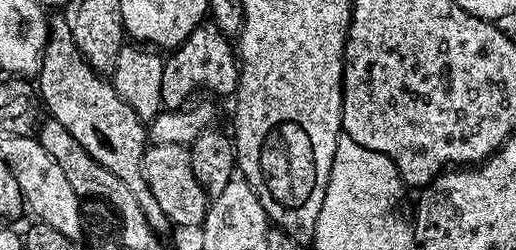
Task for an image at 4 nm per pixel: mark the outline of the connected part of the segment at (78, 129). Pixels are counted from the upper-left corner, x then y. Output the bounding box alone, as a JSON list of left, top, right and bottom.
[38,22,169,233]

